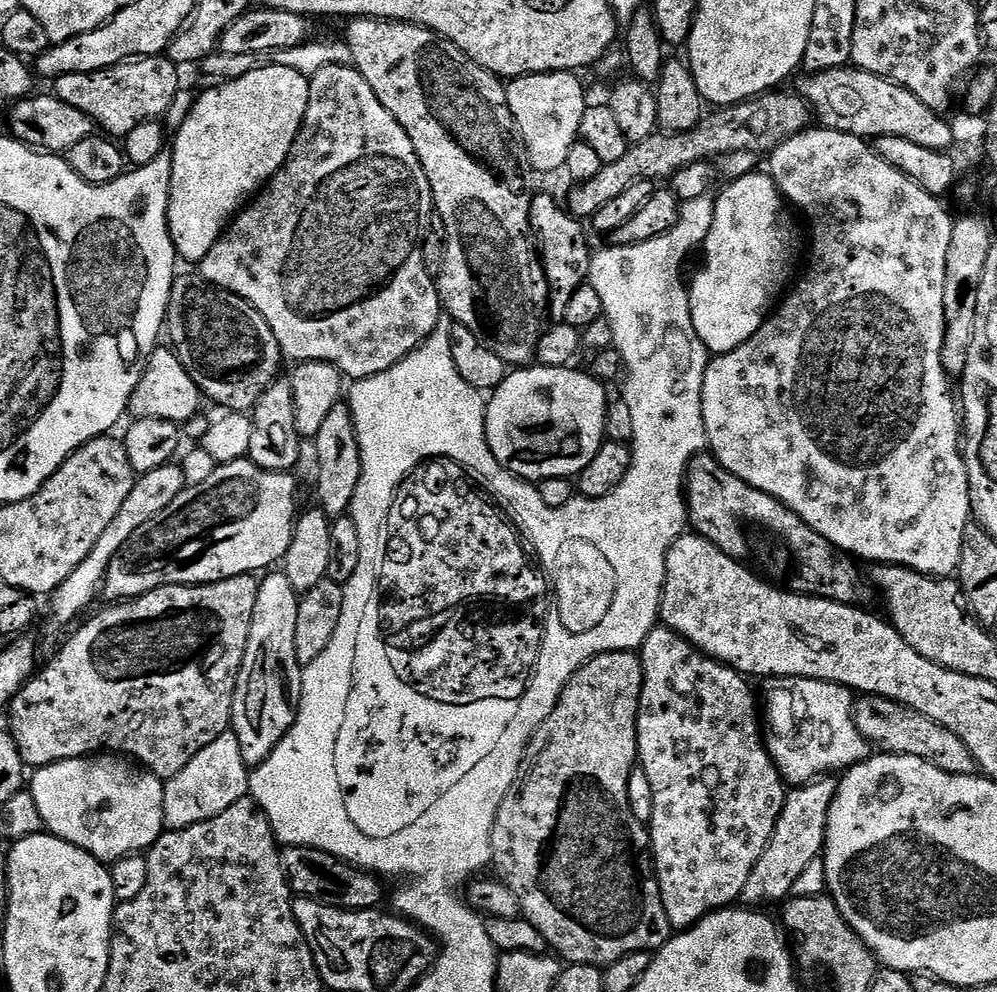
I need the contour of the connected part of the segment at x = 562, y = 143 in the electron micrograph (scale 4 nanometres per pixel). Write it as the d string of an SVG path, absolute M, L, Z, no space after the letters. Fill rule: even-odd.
M543 72L518 76L507 81L508 105L528 151L528 163L537 173L556 172L565 167L570 150L580 134L586 107L581 77L574 72Z

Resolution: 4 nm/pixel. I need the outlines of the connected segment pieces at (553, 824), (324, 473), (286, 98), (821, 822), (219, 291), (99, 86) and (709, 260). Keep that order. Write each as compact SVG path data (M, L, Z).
M635 651L607 652L601 656L595 656L590 663L582 666L570 678L565 686L563 694L558 698L554 710L546 718L546 722L540 724L540 728L528 744L524 752L524 760L516 775L514 786L502 798L502 806L498 806L498 814L494 818L492 827L492 864L497 868L504 883L518 894L520 911L523 919L542 933L548 940L549 949L557 957L563 958L568 964L595 964L607 966L618 962L618 958L626 958L626 954L635 952L659 952L666 942L672 939L674 929L670 918L666 918L666 906L662 906L662 894L660 883L656 881L656 865L652 859L650 847L649 829L638 818L634 818L634 810L630 810L630 794L628 793L628 779L630 774L638 766L638 726L636 715L640 709L640 695L644 685L644 671L639 655Z
M341 402L330 410L318 429L314 438L316 444L316 464L320 469L316 472L315 503L330 518L343 516L351 509L356 498L358 482L362 478L362 458L358 446L356 423L352 417L352 409L347 403Z
M265 64L262 68L255 68L246 74L242 74L242 78L221 83L219 86L212 86L216 88L212 88L209 92L202 94L200 92L195 97L195 104L190 110L189 117L186 118L186 122L183 123L182 128L178 130L170 144L172 153L172 185L168 195L168 229L170 230L172 244L176 247L177 257L181 261L193 260L193 262L199 262L204 260L206 254L210 254L210 250L220 240L224 229L232 223L234 214L239 213L259 193L260 189L271 180L273 174L284 165L290 150L296 145L296 136L300 133L300 127L304 121L306 106L310 98L308 82L309 77L303 76L298 70L292 70L290 66Z
M825 774L818 780L793 787L785 795L782 814L778 814L772 841L766 846L762 858L758 858L758 866L750 870L750 879L746 882L746 890L742 897L745 905L768 906L764 904L772 904L775 900L784 902L789 899L794 882L801 877L806 866L824 851L828 815L836 797L837 787L837 777Z
M180 274L172 281L166 340L190 374L190 378L194 378L194 382L200 387L201 393L207 399L209 396L214 403L221 404L221 409L230 412L251 413L262 398L262 394L266 394L266 390L281 375L280 343L278 338L274 338L274 330L270 330L264 315L238 294L212 284L199 274L193 276Z
M167 55L146 56L106 70L55 77L54 95L62 102L70 102L74 110L82 110L101 133L123 138L134 130L134 126L142 126L148 120L159 121L163 117L174 102L176 92L182 88L180 72Z
M760 170L725 185L724 193L715 197L714 222L702 245L702 252L705 252L704 269L693 278L692 284L690 280L694 330L698 330L698 338L702 338L712 354L729 352L749 340L764 325L774 302L781 299L785 291L784 283L793 279L792 232L780 221L780 211L785 201L779 185L771 175Z

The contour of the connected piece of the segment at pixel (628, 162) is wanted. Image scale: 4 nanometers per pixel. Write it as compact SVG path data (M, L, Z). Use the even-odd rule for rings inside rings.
M773 90L763 96L753 96L740 104L729 104L719 110L712 110L689 132L665 132L657 130L644 140L637 140L618 158L618 162L604 164L594 178L573 183L572 193L566 199L566 207L577 218L590 218L602 206L634 182L651 180L664 182L675 172L699 160L711 161L725 156L728 152L746 150L757 154L771 153L782 142L806 131L813 123L814 113L807 100L795 91Z

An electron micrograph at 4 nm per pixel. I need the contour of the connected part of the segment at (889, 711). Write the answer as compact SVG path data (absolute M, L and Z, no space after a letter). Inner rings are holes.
M864 694L855 701L852 717L869 745L876 747L877 744L880 747L877 749L885 753L922 758L955 776L971 776L977 771L974 754L966 742L958 738L958 734L946 730L946 726L918 714L912 708L905 708L903 704L896 704L881 696Z

